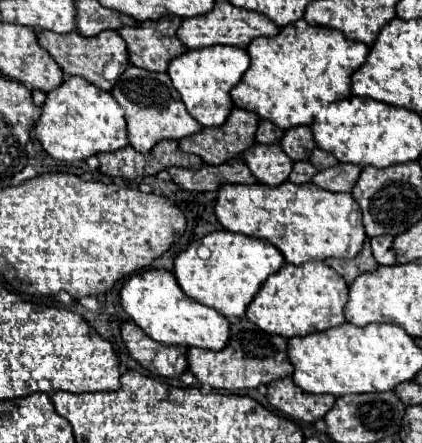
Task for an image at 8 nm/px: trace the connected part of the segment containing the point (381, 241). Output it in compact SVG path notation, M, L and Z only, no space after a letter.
M392 235L372 237L372 253L380 265L394 265L396 263L392 241L394 241Z

